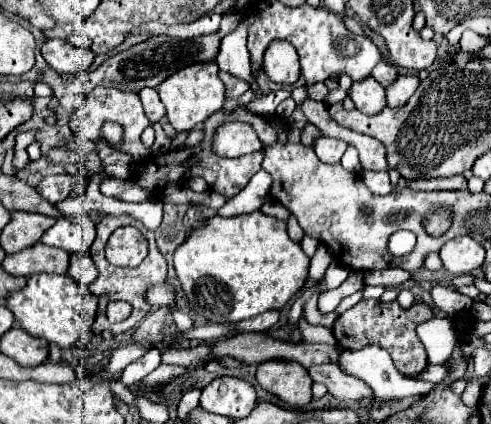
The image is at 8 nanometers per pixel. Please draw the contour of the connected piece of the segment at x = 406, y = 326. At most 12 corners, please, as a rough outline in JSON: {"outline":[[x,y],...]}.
{"outline":[[361,300],[333,324],[337,344],[387,348],[403,376],[417,376],[427,354],[417,324],[427,304]]}

